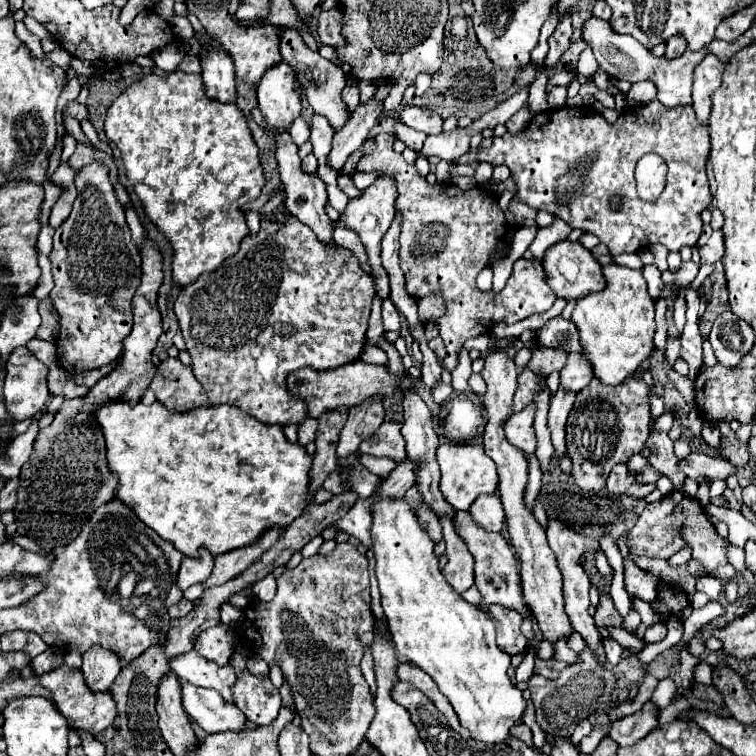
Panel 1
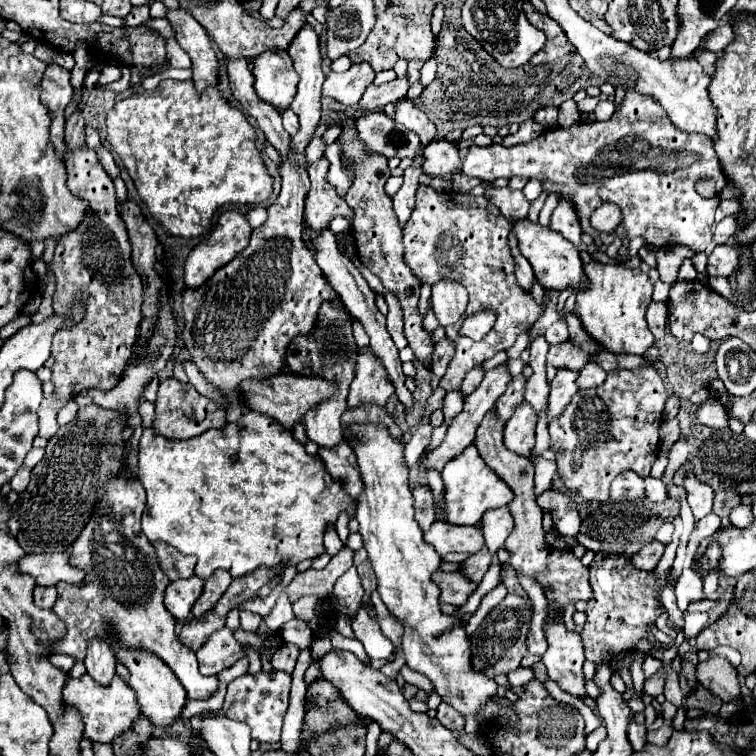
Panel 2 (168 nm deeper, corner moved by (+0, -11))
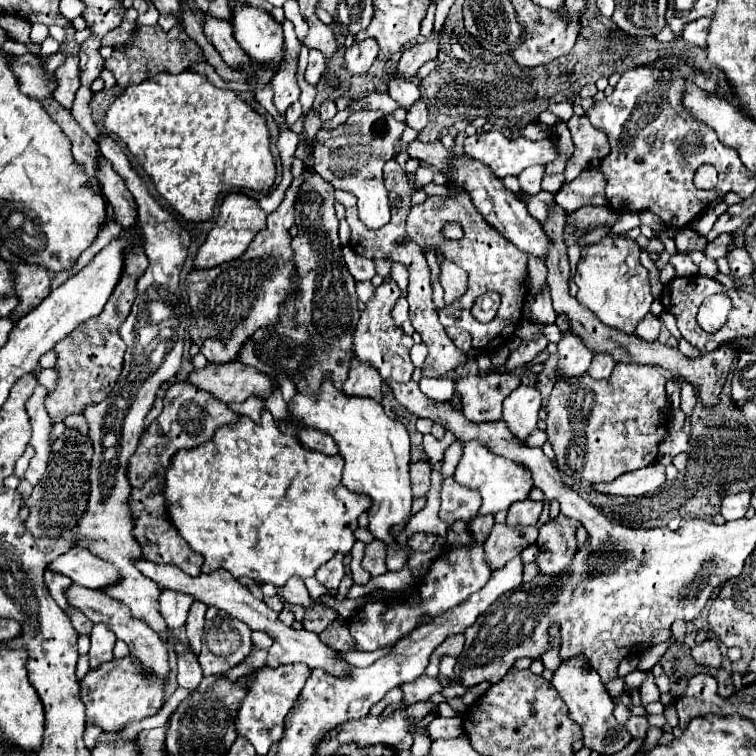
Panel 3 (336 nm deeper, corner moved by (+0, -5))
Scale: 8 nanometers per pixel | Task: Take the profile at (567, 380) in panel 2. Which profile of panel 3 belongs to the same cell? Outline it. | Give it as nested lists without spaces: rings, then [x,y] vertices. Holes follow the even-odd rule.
[[[565,332],[561,342],[557,344],[557,354],[559,354],[559,368],[557,368],[557,376],[565,374],[565,376],[575,376],[575,374],[583,374],[585,370],[589,370],[589,364],[595,356],[593,350],[589,350],[583,340],[579,336],[575,336],[573,332]]]

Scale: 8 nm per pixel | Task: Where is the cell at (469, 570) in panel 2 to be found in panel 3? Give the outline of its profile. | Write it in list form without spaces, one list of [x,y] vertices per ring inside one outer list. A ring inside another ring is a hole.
[[[495,524],[485,542],[485,554],[491,568],[493,570],[503,568],[505,562],[519,556],[523,548],[535,544],[535,540],[537,540],[537,526],[523,526],[523,530],[519,530],[505,524]]]

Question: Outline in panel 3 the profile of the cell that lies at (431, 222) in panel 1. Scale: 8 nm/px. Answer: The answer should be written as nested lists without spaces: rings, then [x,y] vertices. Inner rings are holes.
[[[461,192],[457,198],[429,196],[423,204],[413,206],[407,216],[407,234],[425,252],[429,248],[435,248],[437,252],[441,252],[445,258],[451,258],[469,274],[467,292],[461,298],[457,298],[453,304],[443,306],[439,310],[439,322],[443,326],[461,326],[469,330],[473,336],[473,346],[481,352],[489,352],[509,342],[515,334],[517,324],[521,322],[521,310],[527,296],[527,288],[525,288],[527,254],[521,252],[517,246],[513,246],[509,240],[505,240],[493,226],[489,226],[483,220],[483,216],[475,210],[467,192]],[[447,222],[459,222],[463,226],[465,236],[461,240],[445,240],[441,236],[441,228]],[[487,292],[497,292],[501,296],[501,306],[497,310],[497,316],[491,322],[481,324],[473,318],[471,306],[477,296],[483,296]]]

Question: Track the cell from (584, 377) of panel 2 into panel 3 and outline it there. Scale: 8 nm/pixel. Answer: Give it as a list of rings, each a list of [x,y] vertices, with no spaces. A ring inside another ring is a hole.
[[[595,354],[591,368],[589,368],[589,374],[593,378],[601,380],[601,378],[607,378],[613,372],[613,366],[615,366],[615,360],[609,354]]]

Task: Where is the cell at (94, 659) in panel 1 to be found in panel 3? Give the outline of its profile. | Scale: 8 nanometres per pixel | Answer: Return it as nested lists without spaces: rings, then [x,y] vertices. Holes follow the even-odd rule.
[[[95,624],[91,630],[91,650],[89,650],[89,662],[91,668],[99,668],[103,662],[113,660],[113,646],[115,646],[115,634],[103,626]]]

